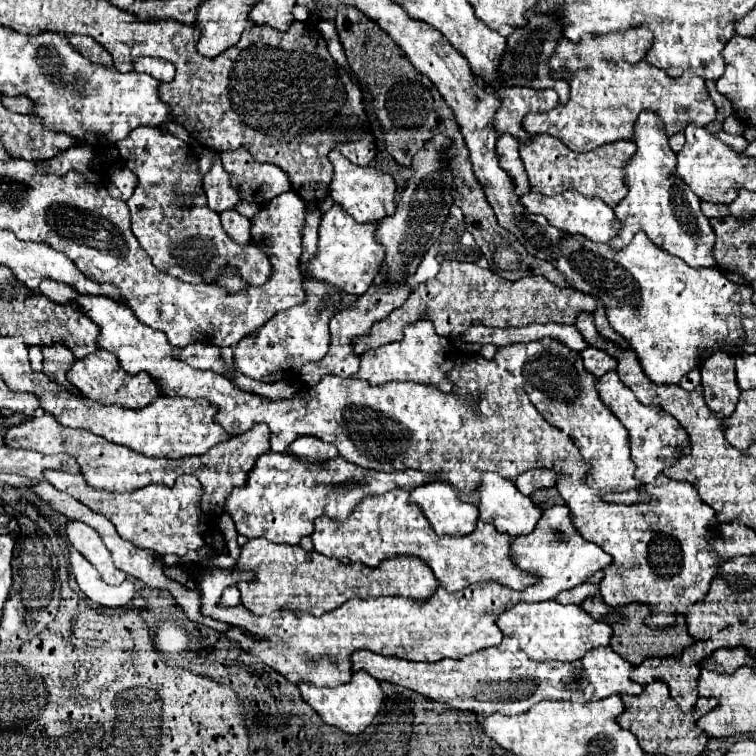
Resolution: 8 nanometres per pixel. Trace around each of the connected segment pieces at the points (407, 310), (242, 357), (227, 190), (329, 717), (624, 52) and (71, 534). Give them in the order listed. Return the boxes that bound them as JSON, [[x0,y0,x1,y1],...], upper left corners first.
[[354,260,596,356],[232,280,338,384],[204,160,240,212],[298,672,384,734],[548,26,652,80],[66,522,126,586]]

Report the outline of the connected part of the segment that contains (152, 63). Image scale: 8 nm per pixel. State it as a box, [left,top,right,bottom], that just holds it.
[134,58,174,82]

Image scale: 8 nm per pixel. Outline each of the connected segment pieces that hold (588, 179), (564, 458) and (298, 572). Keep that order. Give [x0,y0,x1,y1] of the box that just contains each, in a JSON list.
[[520,134,636,208],[40,278,590,494],[234,538,438,616]]

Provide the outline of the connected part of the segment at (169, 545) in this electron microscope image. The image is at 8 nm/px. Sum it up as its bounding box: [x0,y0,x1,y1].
[44,470,208,556]

